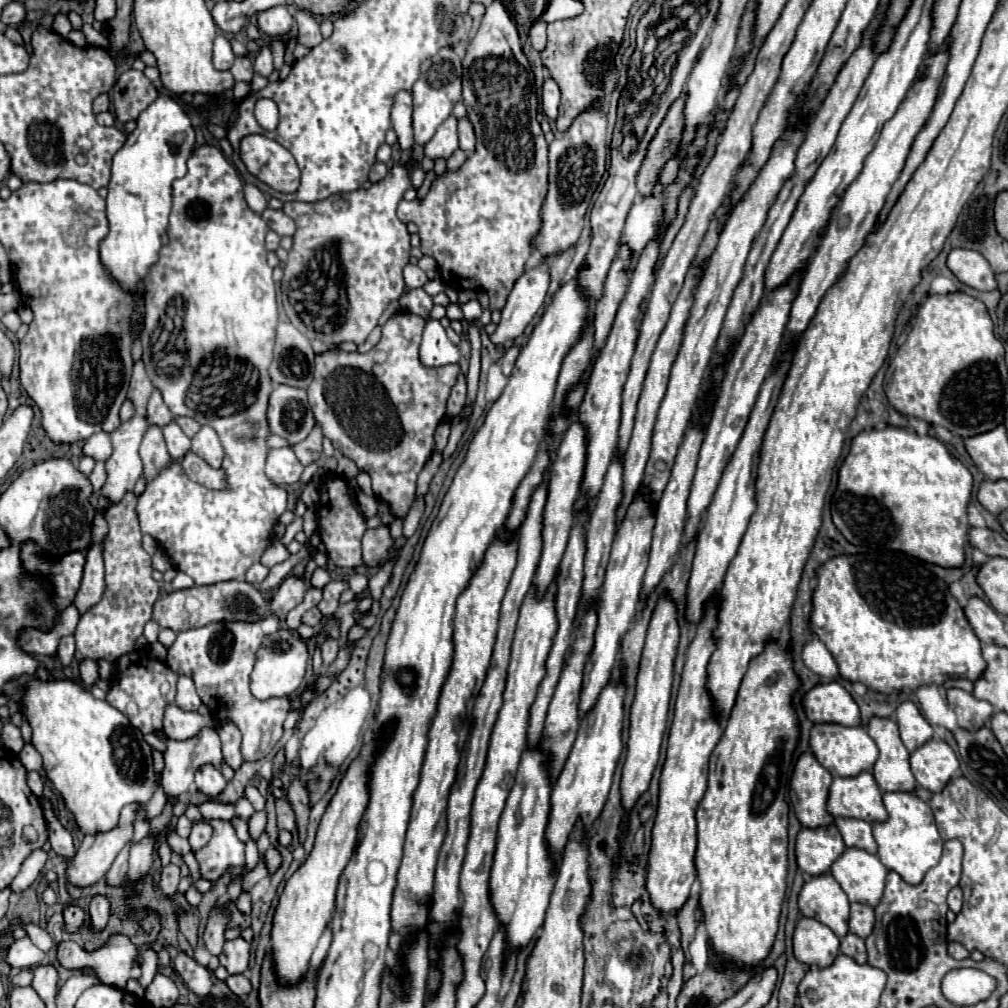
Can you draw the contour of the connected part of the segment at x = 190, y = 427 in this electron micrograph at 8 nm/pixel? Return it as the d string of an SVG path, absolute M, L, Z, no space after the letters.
M177 417L175 421L179 423L179 427L183 429L183 433L185 433L187 437L193 437L193 435L199 431L199 427L201 427L193 417Z

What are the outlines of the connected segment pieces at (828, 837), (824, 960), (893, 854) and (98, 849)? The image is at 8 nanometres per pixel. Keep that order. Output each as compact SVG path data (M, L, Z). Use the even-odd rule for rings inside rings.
M835 825L815 829L803 827L795 841L797 865L809 875L821 875L843 853L843 849L845 843Z
M801 917L793 933L793 951L797 961L807 965L831 965L839 953L839 939L817 919Z
M909 791L883 793L883 803L889 817L883 823L873 823L873 837L879 847L877 855L887 869L897 871L907 883L921 883L925 873L937 865L943 851L943 839L937 831L931 807Z
M131 803L127 805L123 811L121 811L121 817L119 817L119 823L115 829L111 831L105 831L105 833L95 833L95 835L85 835L79 851L75 853L75 857L69 861L67 865L67 879L69 883L73 885L79 885L79 887L87 887L87 885L93 885L97 883L99 879L105 877L105 873L109 871L113 859L117 857L117 853L131 841L133 837L133 823L137 821L137 813L139 811L139 805L137 803Z

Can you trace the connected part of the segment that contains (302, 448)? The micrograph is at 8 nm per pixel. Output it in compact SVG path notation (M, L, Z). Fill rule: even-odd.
M315 425L305 441L293 445L293 451L295 451L297 459L301 461L301 465L309 465L321 457L321 439L323 439L321 427Z

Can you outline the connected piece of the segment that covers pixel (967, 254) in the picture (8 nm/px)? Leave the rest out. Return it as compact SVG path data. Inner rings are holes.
M953 249L947 257L947 267L965 285L979 291L993 291L997 287L995 273L987 259L971 249Z

